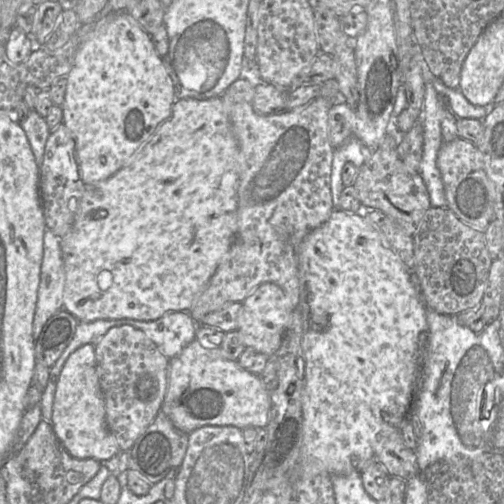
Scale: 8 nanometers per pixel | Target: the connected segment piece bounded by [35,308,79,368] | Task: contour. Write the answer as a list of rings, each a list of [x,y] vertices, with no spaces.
[[[64,308],[44,325],[36,343],[36,362],[51,368],[74,337],[79,320]]]

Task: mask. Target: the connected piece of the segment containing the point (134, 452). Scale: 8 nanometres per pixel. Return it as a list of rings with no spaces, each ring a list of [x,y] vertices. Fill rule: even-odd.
[[[160,411],[147,429],[129,450],[128,469],[137,472],[150,484],[161,481],[171,471],[180,467],[188,446],[188,434],[177,429]]]

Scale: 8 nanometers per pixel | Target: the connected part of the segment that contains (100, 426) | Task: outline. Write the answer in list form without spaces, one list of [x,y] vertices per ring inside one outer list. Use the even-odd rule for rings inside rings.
[[[85,344],[81,346],[66,360],[56,387],[51,425],[61,444],[74,458],[93,458],[103,462],[121,452],[106,421],[105,400],[96,372],[95,345]]]

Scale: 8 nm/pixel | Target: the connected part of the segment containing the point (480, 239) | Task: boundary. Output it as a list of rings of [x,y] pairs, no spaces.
[[[430,207],[413,235],[415,271],[421,283],[425,307],[444,315],[456,316],[482,303],[487,287],[492,258],[488,252],[485,232],[462,222],[449,208]]]

